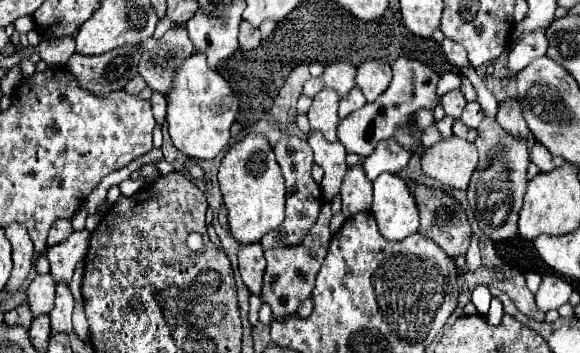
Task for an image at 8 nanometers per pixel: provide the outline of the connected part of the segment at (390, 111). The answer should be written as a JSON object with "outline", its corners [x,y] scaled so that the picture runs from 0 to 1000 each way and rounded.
{"outline":[[[688,161],[674,184],[674,195],[678,195],[678,229],[667,246],[667,258],[643,292],[633,292],[619,314],[588,337],[588,348],[581,360],[581,388],[584,388],[584,405],[591,405],[598,433],[612,433],[619,445],[640,439],[640,428],[647,422],[647,405],[657,394],[678,388],[681,360],[705,354],[712,337],[712,320],[719,309],[726,309],[726,303],[747,309],[753,297],[750,246],[753,246],[757,212],[750,201],[743,201],[736,184],[702,167],[702,161]]]}

